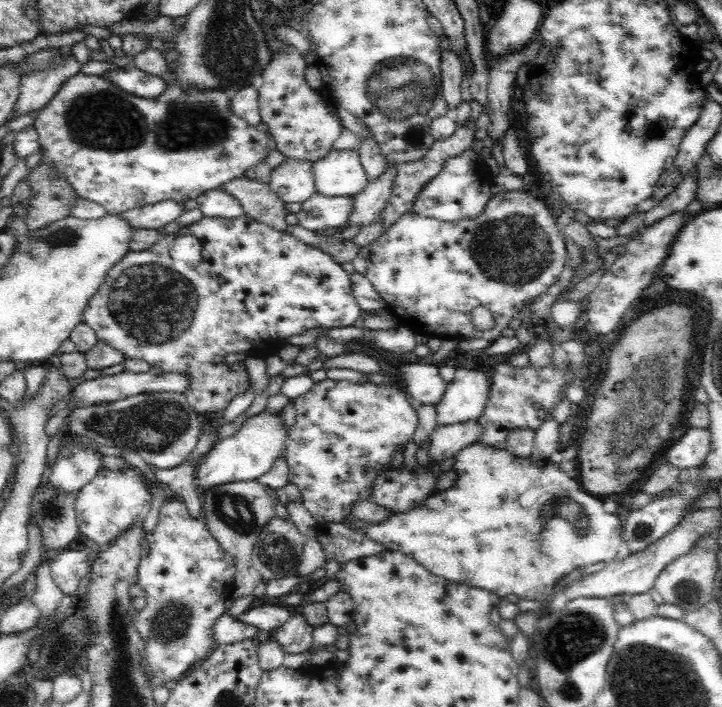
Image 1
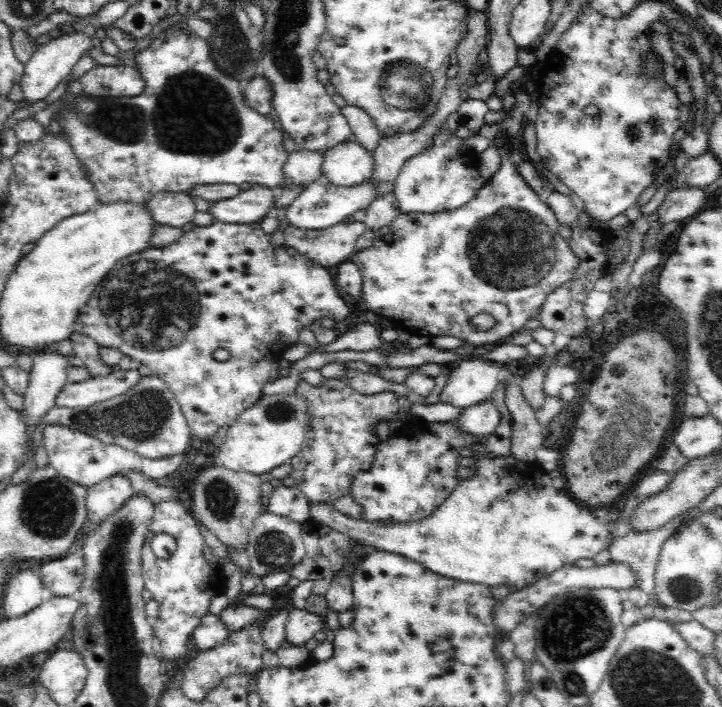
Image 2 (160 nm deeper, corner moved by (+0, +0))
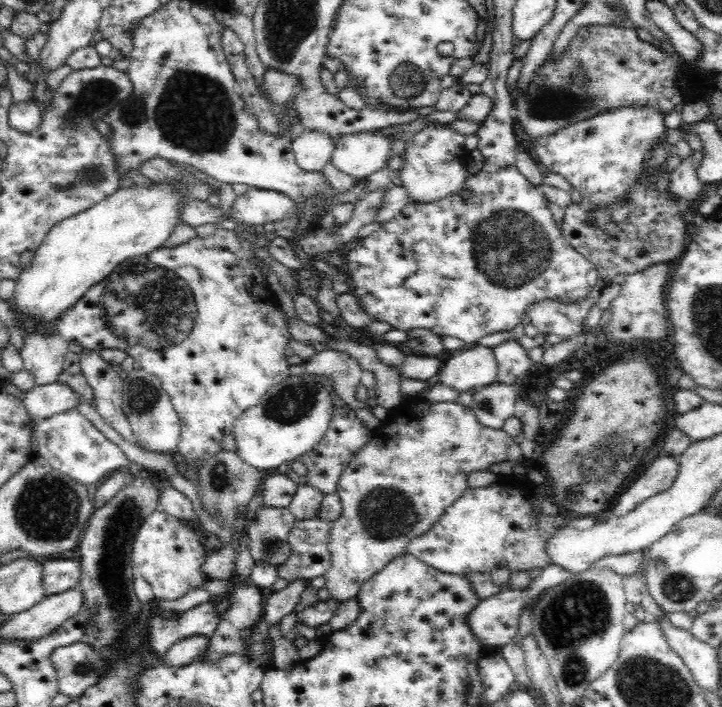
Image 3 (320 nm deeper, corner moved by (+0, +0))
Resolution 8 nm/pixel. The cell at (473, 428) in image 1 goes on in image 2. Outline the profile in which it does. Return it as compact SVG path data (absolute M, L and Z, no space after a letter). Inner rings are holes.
M493 400L468 406L459 416L459 428L468 434L487 436L492 434L501 421L501 414L493 404Z

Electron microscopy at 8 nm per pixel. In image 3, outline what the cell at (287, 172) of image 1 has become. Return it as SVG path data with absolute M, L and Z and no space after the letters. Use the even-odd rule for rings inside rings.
M306 129L290 142L297 165L306 172L318 172L331 160L335 149L328 133Z

